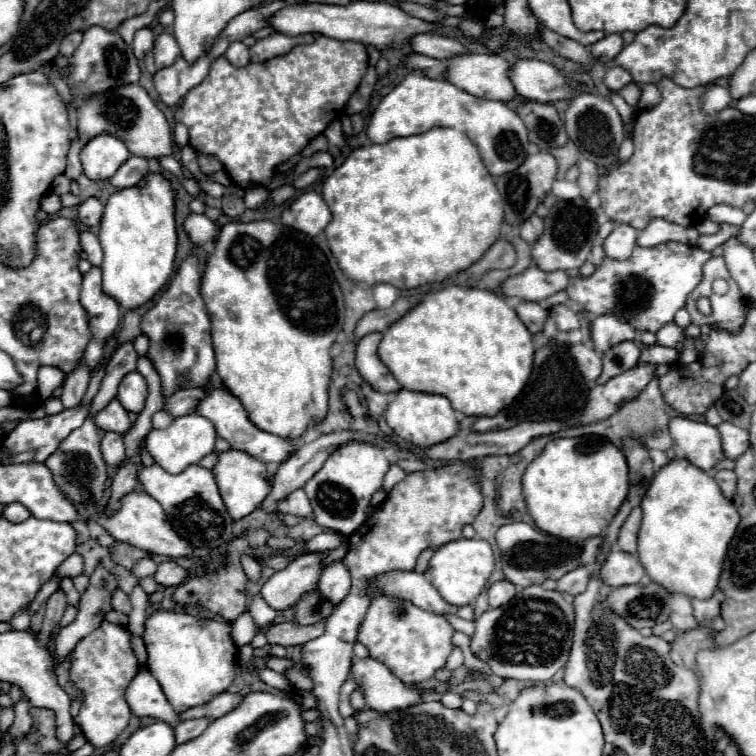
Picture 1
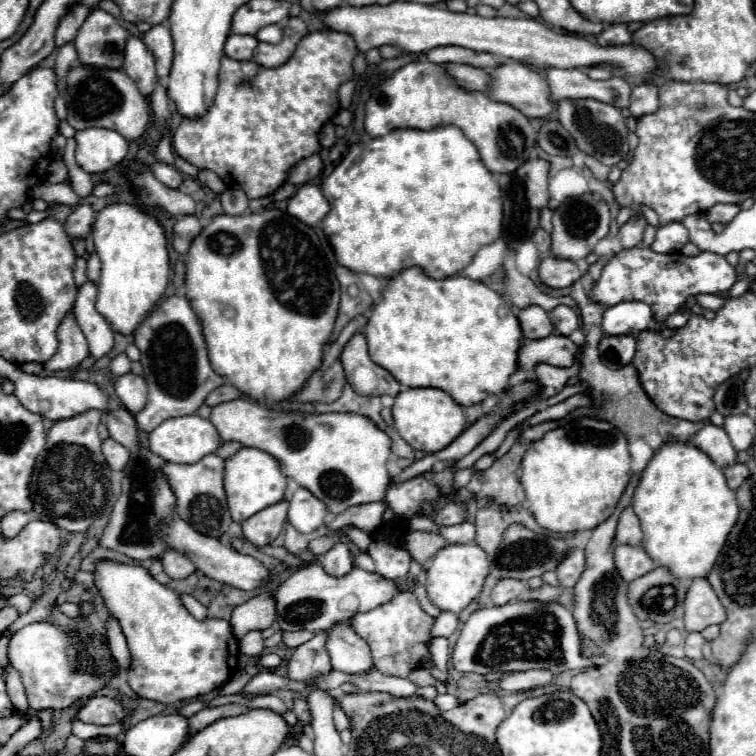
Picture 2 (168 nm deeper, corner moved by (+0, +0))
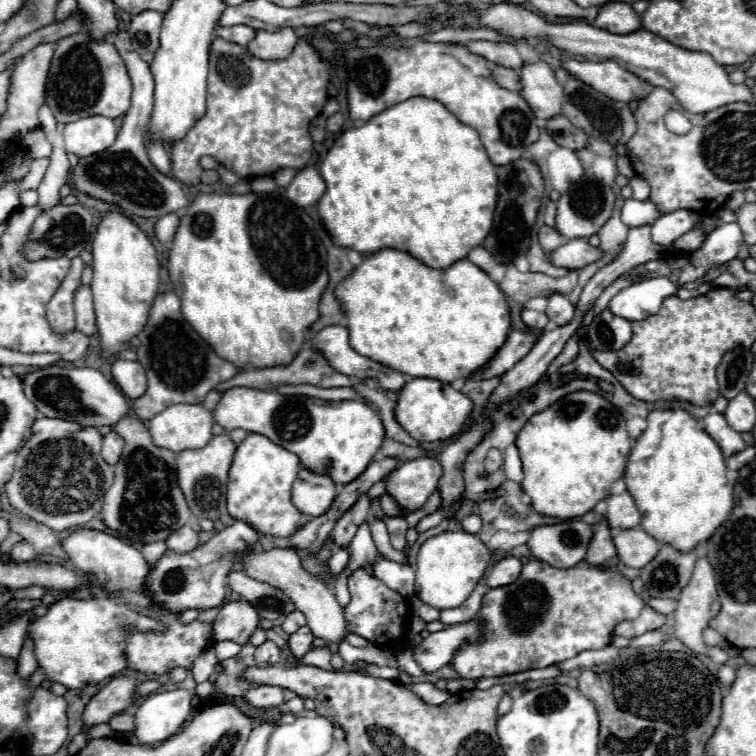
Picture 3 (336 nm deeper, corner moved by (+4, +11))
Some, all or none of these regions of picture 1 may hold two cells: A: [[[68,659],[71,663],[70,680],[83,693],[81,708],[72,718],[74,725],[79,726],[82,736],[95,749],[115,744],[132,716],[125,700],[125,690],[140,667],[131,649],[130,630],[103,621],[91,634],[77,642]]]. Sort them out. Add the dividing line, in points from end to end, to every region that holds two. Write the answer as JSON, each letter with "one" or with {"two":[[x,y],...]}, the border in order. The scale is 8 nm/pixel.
{"A":"one"}

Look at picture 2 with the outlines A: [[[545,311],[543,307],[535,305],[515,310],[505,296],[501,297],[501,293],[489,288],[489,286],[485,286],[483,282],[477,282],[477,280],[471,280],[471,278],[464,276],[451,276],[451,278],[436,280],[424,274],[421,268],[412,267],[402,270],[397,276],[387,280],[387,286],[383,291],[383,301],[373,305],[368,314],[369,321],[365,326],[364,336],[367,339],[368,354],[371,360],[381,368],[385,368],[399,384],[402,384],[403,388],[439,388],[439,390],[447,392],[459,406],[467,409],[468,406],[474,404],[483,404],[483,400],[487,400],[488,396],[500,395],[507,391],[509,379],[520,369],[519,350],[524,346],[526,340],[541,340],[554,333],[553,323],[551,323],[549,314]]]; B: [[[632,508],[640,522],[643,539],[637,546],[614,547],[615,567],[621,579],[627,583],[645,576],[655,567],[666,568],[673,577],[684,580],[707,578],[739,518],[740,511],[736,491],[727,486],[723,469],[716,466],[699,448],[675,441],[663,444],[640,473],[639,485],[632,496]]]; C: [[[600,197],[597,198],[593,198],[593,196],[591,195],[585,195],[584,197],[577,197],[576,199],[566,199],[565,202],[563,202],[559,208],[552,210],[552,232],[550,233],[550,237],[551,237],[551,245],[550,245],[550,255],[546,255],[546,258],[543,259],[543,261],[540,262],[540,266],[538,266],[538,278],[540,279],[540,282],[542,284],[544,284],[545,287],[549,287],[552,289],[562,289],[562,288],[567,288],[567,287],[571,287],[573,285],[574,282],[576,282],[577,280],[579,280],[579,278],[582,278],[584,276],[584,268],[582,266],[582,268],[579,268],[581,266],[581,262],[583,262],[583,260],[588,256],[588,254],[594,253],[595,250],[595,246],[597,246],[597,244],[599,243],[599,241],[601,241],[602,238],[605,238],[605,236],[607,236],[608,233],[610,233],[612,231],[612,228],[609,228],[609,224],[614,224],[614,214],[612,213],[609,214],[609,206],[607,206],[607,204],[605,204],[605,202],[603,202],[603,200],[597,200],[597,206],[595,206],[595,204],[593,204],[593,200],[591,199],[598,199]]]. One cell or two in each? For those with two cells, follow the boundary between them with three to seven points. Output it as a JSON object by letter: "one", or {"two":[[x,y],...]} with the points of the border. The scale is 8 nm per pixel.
{"A":{"two":[[516,310],[515,314],[520,330],[526,339]]},"B":{"two":[[640,545],[648,556],[656,566]]},"C":{"two":[[550,254],[560,259],[565,258],[578,263]]}}

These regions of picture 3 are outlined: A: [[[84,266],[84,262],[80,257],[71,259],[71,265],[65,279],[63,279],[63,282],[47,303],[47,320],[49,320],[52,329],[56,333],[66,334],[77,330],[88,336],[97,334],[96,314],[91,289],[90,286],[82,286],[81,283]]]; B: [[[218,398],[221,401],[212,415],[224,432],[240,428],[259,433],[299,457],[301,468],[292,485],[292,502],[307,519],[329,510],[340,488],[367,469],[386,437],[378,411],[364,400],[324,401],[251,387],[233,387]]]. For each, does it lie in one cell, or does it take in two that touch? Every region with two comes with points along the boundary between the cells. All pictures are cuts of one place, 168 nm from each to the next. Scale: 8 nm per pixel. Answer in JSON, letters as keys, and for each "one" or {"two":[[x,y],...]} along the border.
{"A":{"two":[[81,286],[74,292],[73,296],[75,329]]},"B":{"two":[[301,466],[312,471],[327,474],[340,487]]}}

